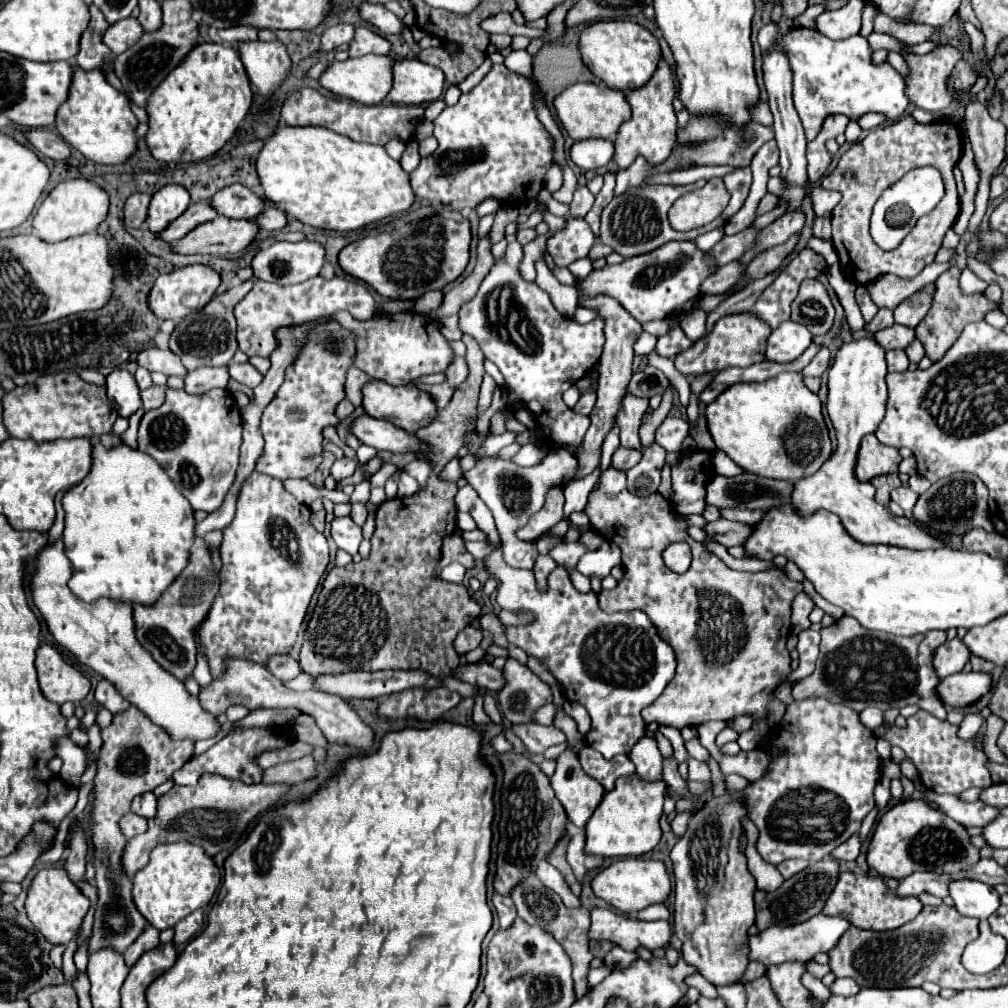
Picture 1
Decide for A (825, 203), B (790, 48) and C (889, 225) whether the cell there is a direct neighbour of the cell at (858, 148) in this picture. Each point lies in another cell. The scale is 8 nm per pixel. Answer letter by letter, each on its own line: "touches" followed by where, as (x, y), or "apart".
A: touches (833, 190)
B: touches (896, 119)
C: touches (890, 187)

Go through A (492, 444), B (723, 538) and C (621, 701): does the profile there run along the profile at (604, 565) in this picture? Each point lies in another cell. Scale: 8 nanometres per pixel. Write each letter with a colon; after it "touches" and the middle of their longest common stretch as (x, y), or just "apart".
A: apart
B: apart
C: touches (580, 558)

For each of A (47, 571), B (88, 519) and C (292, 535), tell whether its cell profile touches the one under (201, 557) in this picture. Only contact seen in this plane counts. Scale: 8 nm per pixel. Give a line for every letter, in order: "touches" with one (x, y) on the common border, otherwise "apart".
A: touches (149, 651)
B: touches (171, 583)
C: touches (214, 599)

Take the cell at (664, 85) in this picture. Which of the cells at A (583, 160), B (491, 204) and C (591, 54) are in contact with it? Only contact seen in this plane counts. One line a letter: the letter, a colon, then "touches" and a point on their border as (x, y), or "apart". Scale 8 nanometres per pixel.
A: touches (614, 151)
B: apart
C: touches (648, 80)

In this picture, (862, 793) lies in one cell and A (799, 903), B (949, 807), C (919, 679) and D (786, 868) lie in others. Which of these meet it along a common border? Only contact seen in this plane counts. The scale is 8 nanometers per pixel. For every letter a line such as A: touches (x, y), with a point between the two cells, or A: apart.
A: touches (819, 859)
B: apart
C: touches (830, 701)
D: touches (794, 858)

